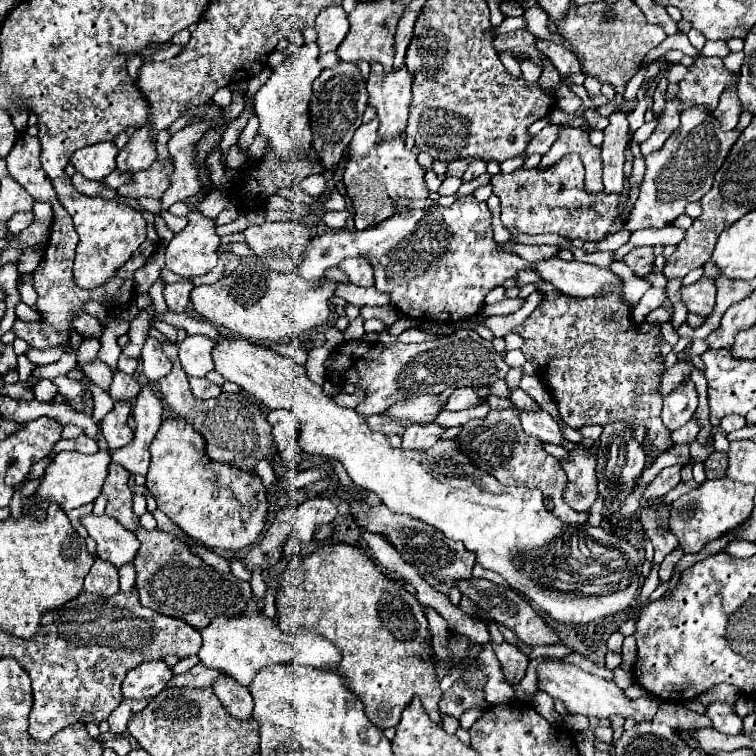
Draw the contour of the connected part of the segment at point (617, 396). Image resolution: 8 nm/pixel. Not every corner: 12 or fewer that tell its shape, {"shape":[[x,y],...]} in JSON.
{"shape":[[564,297],[516,327],[572,429],[632,421],[672,447],[658,331],[622,297]]}

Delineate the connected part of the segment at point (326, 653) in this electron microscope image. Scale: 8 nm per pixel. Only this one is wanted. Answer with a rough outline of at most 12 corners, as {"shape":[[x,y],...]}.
{"shape":[[218,615],[200,629],[202,665],[248,687],[272,663],[332,669],[316,633],[264,615]]}

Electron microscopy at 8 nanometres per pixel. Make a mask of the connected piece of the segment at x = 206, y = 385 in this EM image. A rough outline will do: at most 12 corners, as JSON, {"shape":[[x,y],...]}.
{"shape":[[188,377],[190,389],[200,399],[218,397],[218,385],[208,379]]}

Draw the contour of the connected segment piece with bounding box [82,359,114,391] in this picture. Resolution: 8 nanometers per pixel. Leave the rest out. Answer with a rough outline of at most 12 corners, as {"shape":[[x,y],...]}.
{"shape":[[94,359],[84,365],[88,375],[100,389],[112,385],[112,367]]}

